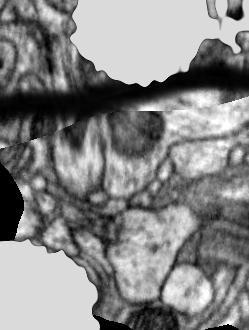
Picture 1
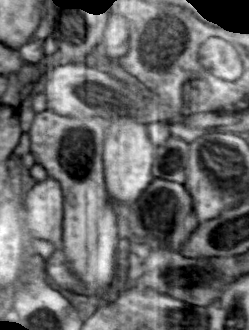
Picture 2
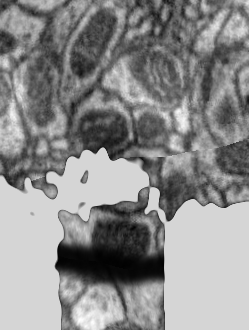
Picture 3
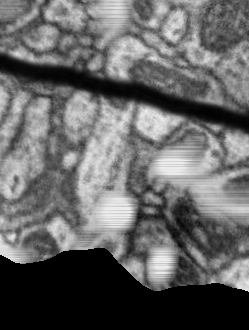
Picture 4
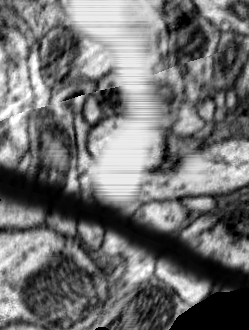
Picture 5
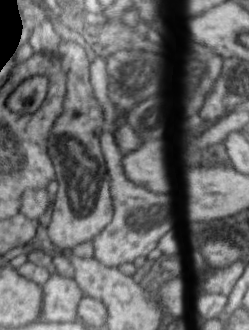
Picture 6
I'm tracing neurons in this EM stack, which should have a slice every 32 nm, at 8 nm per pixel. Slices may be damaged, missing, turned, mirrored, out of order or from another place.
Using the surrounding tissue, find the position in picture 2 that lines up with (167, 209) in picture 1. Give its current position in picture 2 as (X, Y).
(4, 171)

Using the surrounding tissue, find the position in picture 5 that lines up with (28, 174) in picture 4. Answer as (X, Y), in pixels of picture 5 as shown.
(233, 239)

